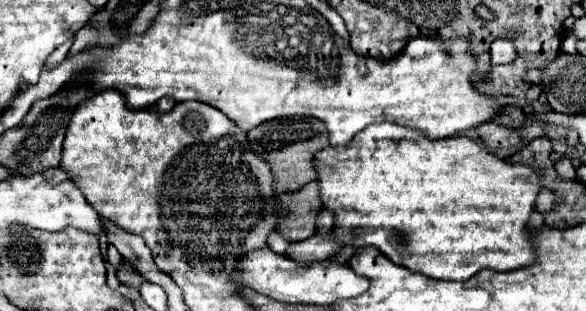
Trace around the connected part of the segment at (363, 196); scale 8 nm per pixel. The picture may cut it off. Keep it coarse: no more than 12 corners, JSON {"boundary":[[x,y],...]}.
{"boundary":[[394,123],[314,157],[342,245],[442,281],[534,263],[538,175]]}

